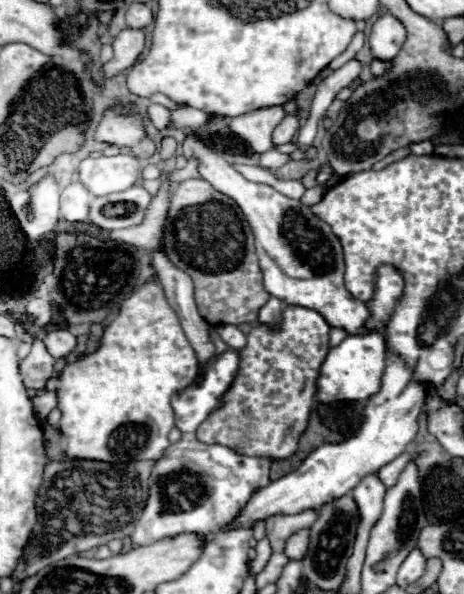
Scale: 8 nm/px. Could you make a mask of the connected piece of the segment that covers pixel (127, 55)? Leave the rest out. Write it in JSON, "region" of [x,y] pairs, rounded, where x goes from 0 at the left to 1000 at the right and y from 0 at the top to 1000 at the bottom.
{"region":[[[272,47],[246,64],[241,77],[246,77],[246,94],[233,108],[220,111],[220,118],[233,128],[246,128],[259,118],[272,118],[293,104],[293,98],[310,84],[310,54],[293,47]]]}

